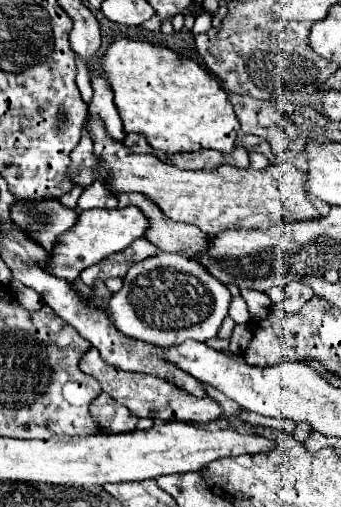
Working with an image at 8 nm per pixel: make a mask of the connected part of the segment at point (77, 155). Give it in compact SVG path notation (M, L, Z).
M86 123L82 127L82 139L76 145L76 149L70 153L72 165L70 165L70 179L82 187L90 185L96 177L94 169L98 165L98 157L94 155L94 141L86 129Z

